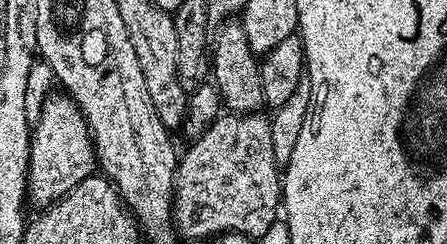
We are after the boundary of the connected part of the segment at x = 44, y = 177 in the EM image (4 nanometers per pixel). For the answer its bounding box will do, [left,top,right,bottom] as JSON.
[27,94,98,210]

